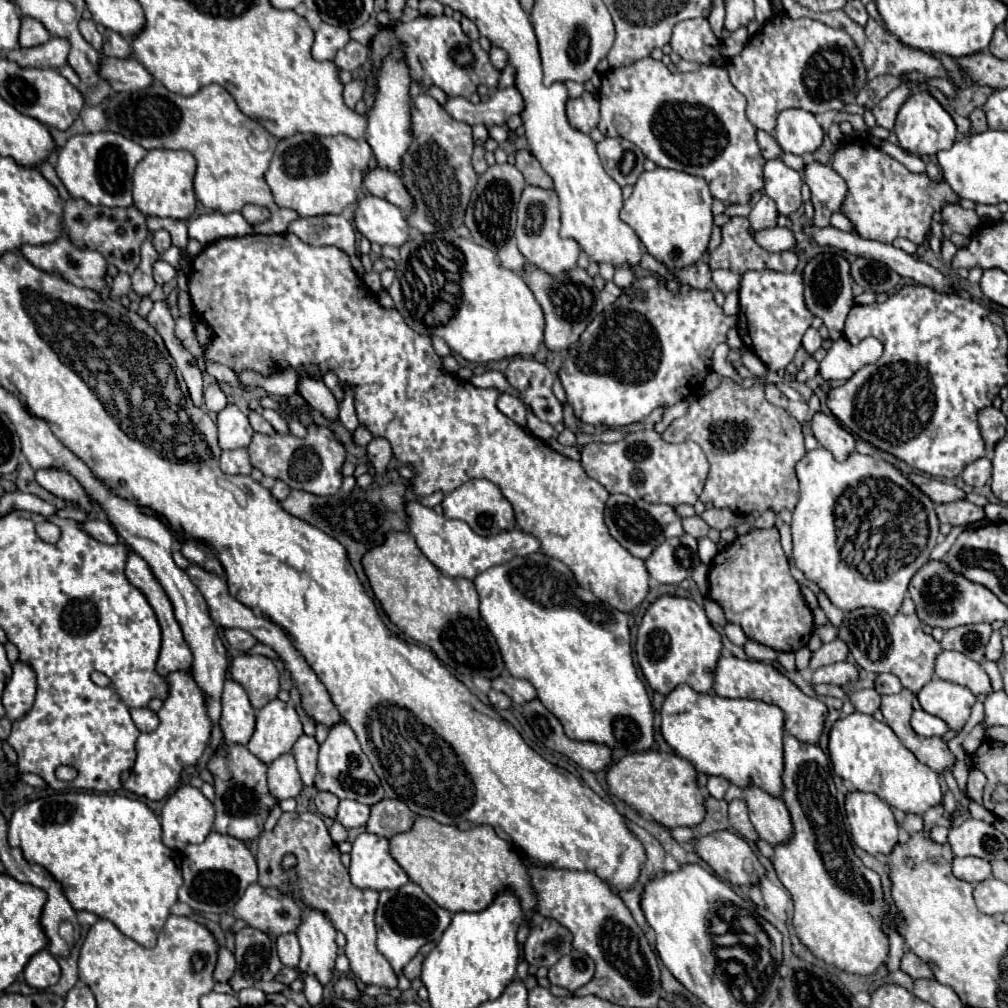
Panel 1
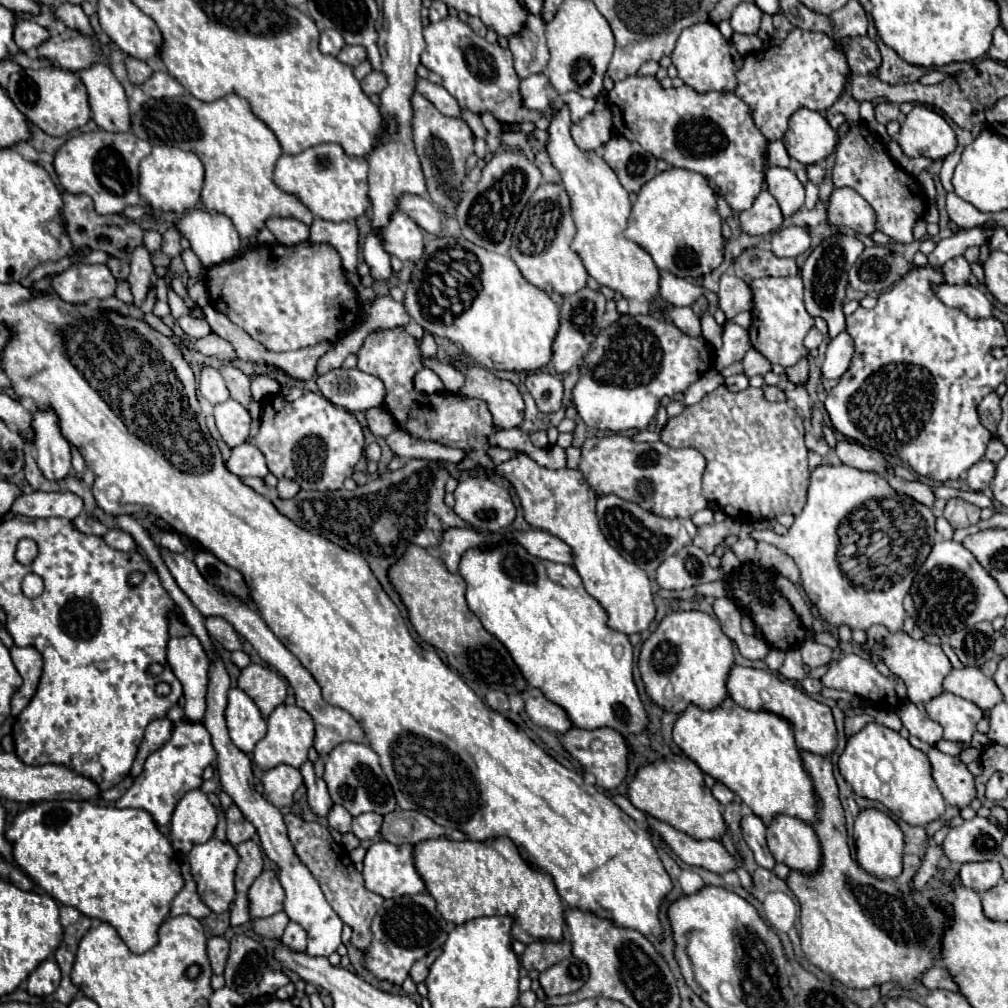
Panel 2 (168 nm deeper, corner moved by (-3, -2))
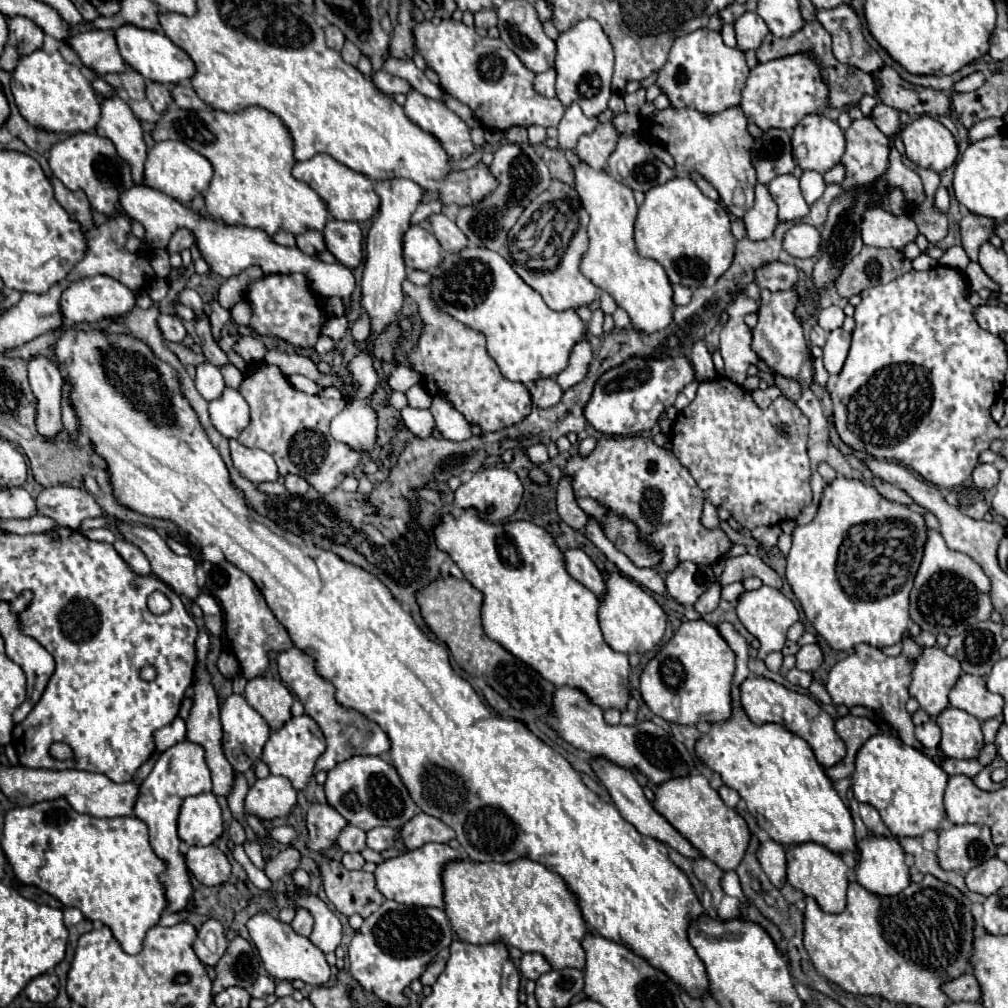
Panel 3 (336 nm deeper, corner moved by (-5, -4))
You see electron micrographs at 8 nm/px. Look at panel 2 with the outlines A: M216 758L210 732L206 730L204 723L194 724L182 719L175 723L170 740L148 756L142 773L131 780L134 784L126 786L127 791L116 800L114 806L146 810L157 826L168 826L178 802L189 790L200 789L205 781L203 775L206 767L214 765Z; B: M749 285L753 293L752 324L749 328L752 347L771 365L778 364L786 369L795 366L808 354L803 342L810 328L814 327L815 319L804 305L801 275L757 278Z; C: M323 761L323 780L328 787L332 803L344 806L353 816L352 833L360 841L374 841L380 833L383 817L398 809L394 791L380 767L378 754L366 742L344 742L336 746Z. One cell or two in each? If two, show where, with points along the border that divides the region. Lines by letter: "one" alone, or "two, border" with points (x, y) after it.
A: one
B: one
C: two, border (353, 817), (364, 812), (375, 812), (382, 817)

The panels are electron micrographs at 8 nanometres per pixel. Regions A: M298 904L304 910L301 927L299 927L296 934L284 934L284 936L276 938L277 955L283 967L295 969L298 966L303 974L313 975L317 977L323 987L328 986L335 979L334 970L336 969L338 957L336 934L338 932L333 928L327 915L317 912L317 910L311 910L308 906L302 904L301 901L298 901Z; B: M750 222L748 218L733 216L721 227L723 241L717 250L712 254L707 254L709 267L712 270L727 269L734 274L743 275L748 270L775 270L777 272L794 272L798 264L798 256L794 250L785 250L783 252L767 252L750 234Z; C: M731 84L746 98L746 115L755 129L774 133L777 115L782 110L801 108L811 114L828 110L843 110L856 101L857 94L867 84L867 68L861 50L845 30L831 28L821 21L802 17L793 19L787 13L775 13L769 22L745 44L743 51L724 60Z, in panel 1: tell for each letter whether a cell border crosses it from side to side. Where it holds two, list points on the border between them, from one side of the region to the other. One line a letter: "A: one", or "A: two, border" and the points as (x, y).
A: two, border (296, 934), (300, 947), (298, 965)
B: one
C: one

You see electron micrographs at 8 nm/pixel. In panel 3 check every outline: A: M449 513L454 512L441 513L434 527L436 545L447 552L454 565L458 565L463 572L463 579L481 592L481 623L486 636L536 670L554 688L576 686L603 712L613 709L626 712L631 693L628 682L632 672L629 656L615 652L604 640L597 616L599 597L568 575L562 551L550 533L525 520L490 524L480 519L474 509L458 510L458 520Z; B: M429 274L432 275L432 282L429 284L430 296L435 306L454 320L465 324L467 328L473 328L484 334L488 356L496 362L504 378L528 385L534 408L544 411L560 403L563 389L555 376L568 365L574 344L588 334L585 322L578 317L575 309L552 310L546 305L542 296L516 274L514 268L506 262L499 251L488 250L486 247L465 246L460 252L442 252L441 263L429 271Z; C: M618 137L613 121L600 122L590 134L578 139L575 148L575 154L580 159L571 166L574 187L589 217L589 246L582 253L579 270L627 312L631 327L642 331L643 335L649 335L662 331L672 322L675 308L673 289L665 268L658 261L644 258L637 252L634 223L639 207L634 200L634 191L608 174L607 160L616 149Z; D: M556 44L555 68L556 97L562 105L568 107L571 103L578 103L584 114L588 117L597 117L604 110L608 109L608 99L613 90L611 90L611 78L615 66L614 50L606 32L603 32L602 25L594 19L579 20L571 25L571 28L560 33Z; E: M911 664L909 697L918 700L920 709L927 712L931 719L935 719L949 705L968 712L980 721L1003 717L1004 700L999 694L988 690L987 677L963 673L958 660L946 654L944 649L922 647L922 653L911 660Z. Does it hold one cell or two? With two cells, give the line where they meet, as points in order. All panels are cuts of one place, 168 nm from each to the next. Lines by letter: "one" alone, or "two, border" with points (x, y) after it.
A: one
B: two, border (554, 377), (541, 377), (527, 384)
C: two, border (579, 160), (585, 161), (596, 169), (606, 169)
D: one
E: two, border (963, 673), (955, 680), (948, 692), (949, 704)

